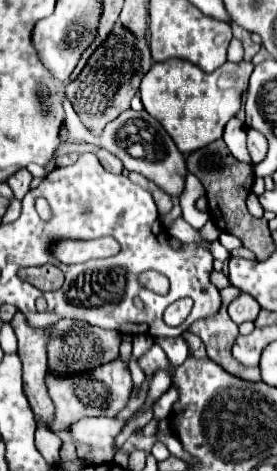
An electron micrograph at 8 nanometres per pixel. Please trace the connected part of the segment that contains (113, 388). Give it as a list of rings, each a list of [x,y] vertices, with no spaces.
[[[121,359],[73,377],[59,377],[55,373],[47,373],[47,389],[55,403],[55,409],[59,411],[55,417],[55,431],[67,429],[81,417],[115,417],[127,405],[133,391],[129,369],[123,365]]]

